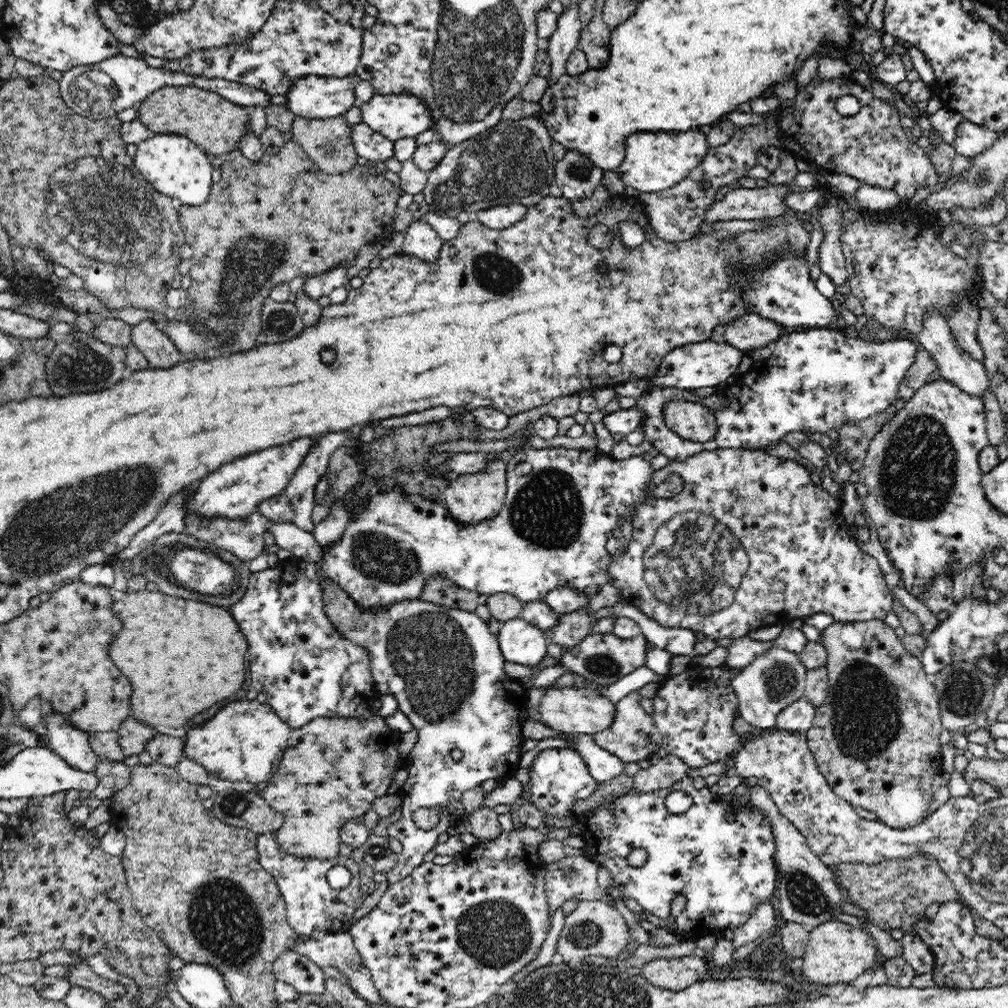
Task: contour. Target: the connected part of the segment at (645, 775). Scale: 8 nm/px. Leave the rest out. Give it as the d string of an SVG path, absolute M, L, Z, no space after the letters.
M668 754L661 758L658 764L646 770L640 769L633 776L633 790L635 792L656 792L662 788L668 788L682 778L686 778L689 770L689 767L677 756Z

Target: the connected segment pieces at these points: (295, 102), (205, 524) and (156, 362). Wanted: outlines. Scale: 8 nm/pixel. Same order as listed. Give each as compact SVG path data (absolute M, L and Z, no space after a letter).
M357 75L344 76L344 78L338 76L303 76L291 84L286 94L287 103L285 106L295 116L309 119L332 119L341 116L343 112L354 106L354 100L356 100L354 86L358 80Z
M258 511L244 520L203 520L190 514L183 522L186 534L226 549L247 563L264 552L263 536L270 524L269 518Z
M143 320L132 326L132 344L147 358L152 369L170 368L180 363L180 351L153 320Z

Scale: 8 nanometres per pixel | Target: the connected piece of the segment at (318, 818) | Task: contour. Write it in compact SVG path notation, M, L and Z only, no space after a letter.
M378 714L368 719L316 717L303 727L293 729L280 766L260 794L268 805L284 815L284 824L275 831L274 836L282 851L300 858L336 858L341 843L340 829L344 822L352 819L363 822L364 813L373 809L372 801L386 795L395 773L405 767L405 761L396 749L401 735L401 732L388 727L384 717Z

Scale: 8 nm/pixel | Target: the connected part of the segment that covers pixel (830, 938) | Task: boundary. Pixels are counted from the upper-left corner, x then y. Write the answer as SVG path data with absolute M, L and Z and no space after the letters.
M837 919L830 920L809 932L809 941L802 957L802 972L807 985L811 986L849 983L868 968L872 969L879 956L875 939L864 928L852 927Z

